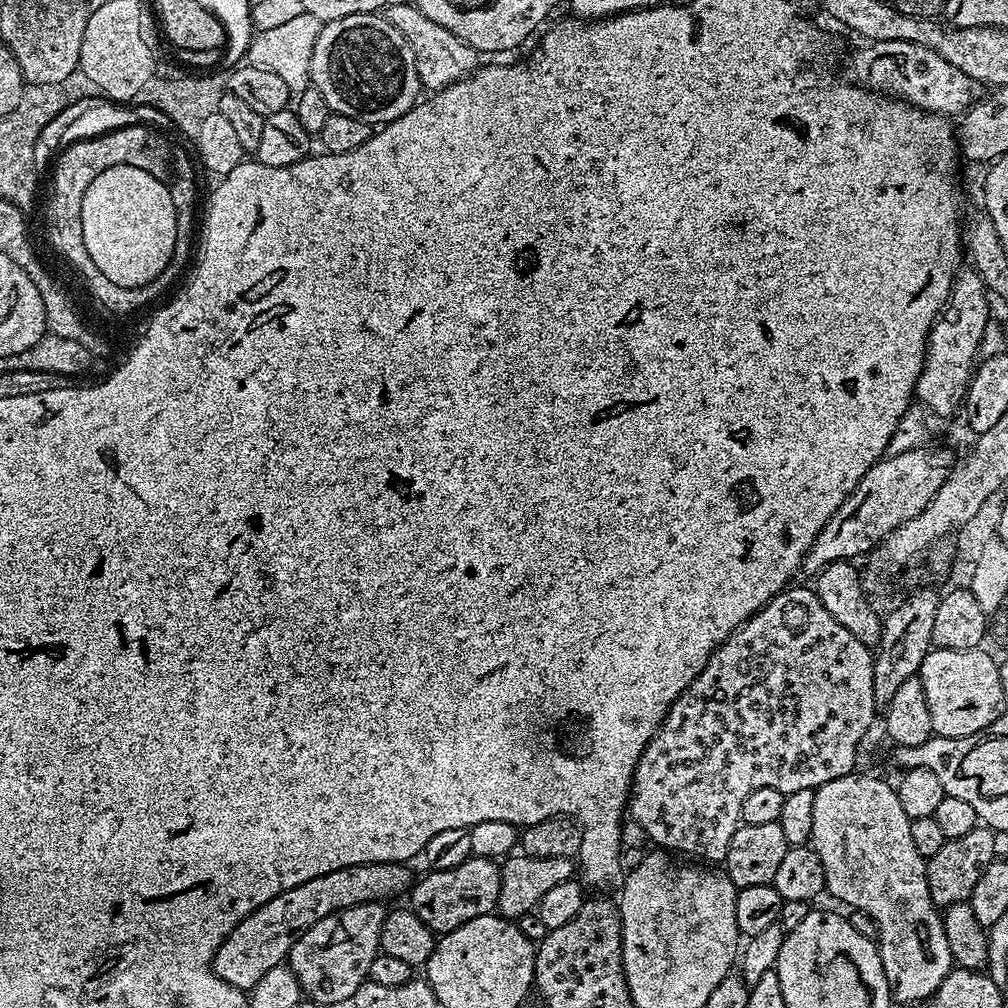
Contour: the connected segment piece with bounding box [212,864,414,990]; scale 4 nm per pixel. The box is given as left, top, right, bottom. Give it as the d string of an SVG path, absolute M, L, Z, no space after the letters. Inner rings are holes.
M404 864L346 866L278 894L278 898L266 902L266 906L238 922L236 929L224 939L212 963L216 976L222 978L222 982L230 982L230 986L250 990L266 970L284 964L296 939L322 918L350 906L388 902L391 896L400 896L403 892L405 895L414 883L414 876L406 869Z

